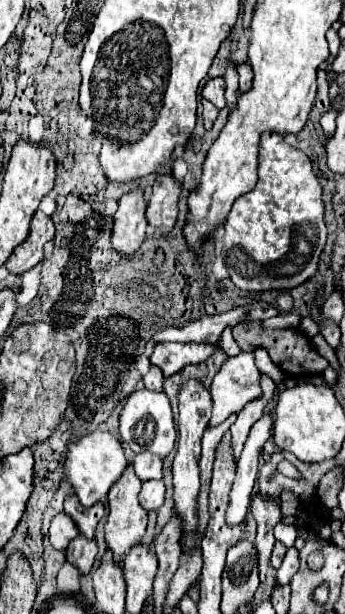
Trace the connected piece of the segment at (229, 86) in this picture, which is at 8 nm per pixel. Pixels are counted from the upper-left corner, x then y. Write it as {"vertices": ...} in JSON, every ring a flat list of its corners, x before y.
{"vertices":[[228,63,224,79,226,79,226,103,228,103,228,109,234,109,236,97,238,97,238,73,234,63]]}

